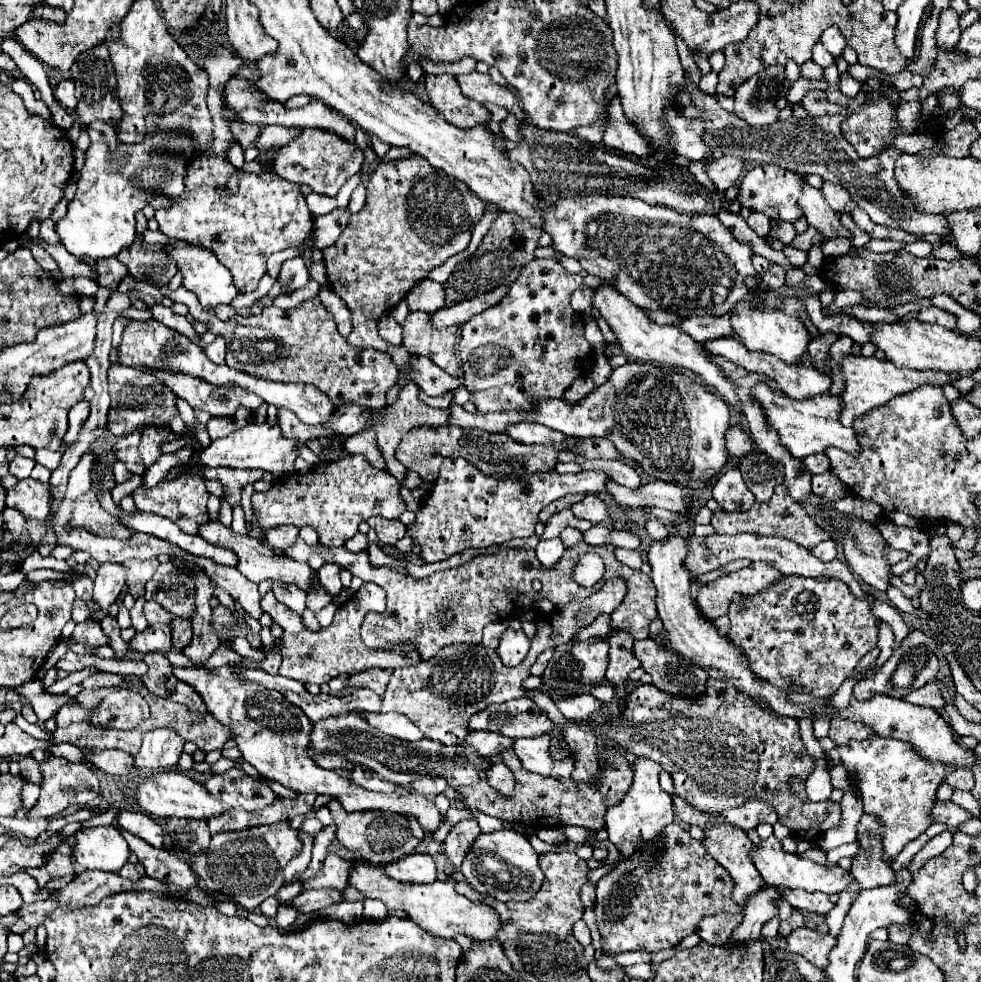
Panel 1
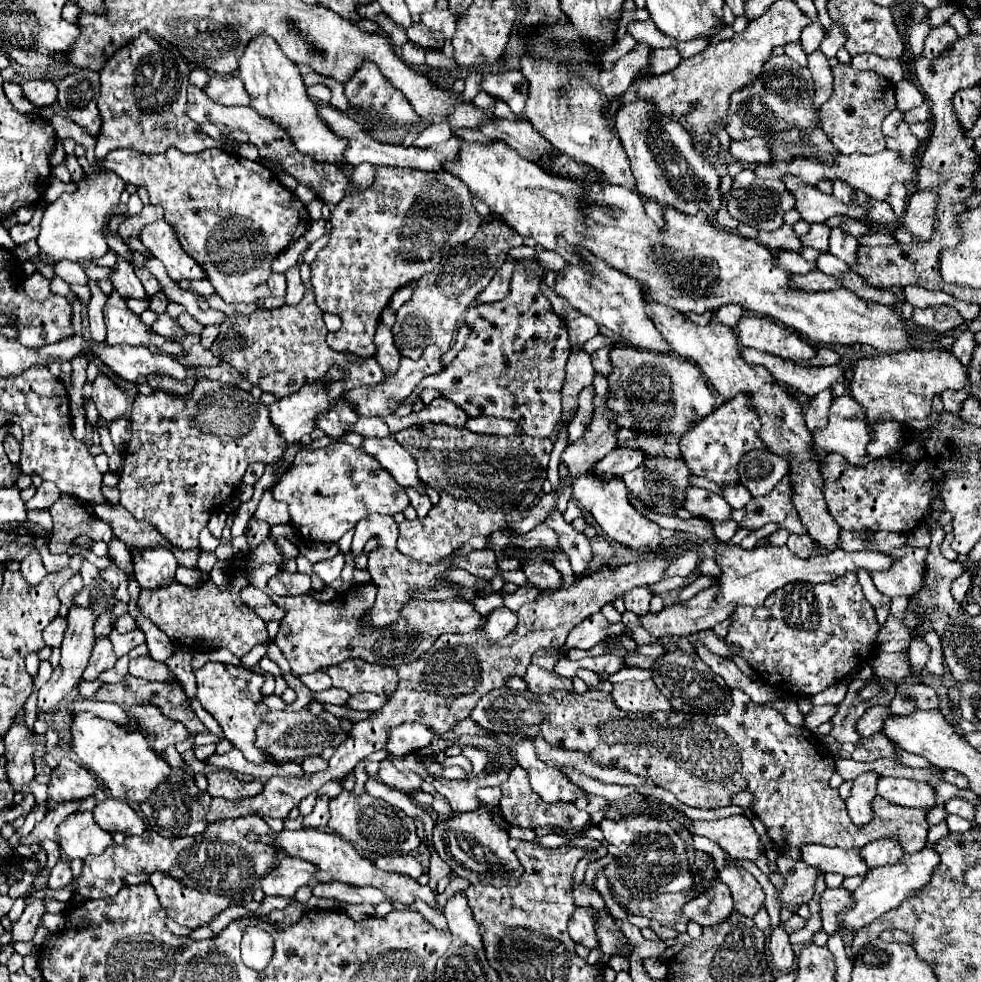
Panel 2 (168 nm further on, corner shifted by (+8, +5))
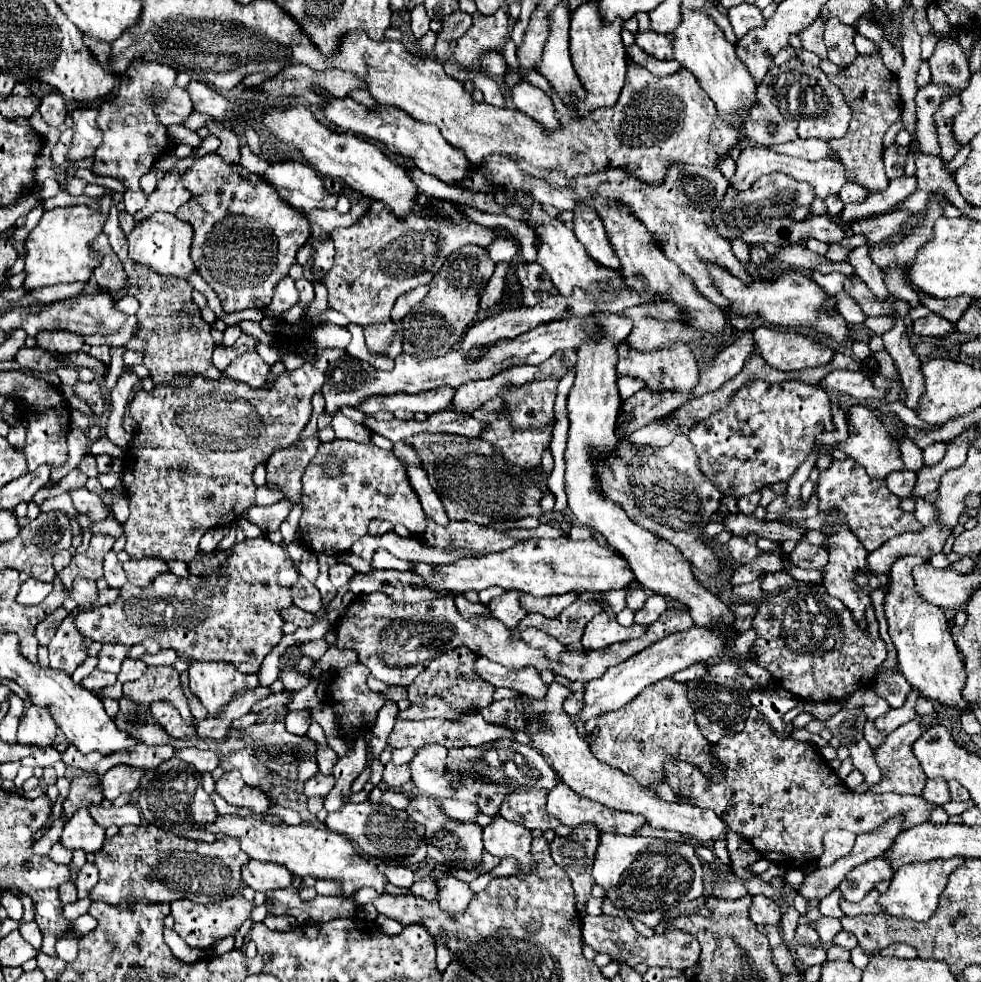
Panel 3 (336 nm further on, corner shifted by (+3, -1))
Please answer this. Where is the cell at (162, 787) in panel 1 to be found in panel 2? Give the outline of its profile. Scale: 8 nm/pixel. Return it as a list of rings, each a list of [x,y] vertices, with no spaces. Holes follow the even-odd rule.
[[[75,711],[71,725],[71,747],[81,759],[81,765],[95,773],[95,777],[109,789],[115,799],[129,799],[143,803],[149,799],[151,791],[165,783],[169,775],[169,765],[153,753],[139,731],[125,731],[123,727],[105,721],[89,711]]]

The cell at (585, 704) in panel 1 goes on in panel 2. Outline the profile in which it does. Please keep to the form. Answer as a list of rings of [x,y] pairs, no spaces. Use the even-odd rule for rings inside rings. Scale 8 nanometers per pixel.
[[[529,663],[529,669],[525,671],[523,679],[525,679],[529,691],[533,691],[533,693],[549,693],[549,691],[555,691],[555,689],[573,691],[571,679],[557,676],[547,669],[539,667],[539,665],[533,665],[533,663]]]

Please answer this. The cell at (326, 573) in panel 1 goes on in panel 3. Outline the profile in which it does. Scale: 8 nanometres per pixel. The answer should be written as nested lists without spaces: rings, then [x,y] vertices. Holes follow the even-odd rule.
[[[334,563],[330,569],[328,569],[328,577],[330,581],[334,583],[334,587],[344,587],[352,577],[354,577],[354,569],[346,563]]]

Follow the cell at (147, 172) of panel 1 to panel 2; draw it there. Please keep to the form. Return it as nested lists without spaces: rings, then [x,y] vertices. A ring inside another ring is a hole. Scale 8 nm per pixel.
[[[91,173],[87,179],[77,183],[77,191],[73,193],[65,193],[61,195],[57,201],[49,203],[45,207],[43,213],[43,221],[41,221],[41,233],[37,237],[37,245],[39,245],[39,261],[53,267],[55,263],[69,259],[69,261],[91,261],[95,257],[103,257],[109,247],[103,235],[103,225],[107,221],[109,211],[119,203],[119,195],[125,189],[125,181],[121,177],[117,177],[115,173]]]

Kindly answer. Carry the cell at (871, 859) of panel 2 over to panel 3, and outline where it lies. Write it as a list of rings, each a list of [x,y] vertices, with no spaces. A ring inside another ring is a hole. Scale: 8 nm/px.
[[[886,857],[870,859],[868,863],[862,863],[862,865],[854,867],[846,875],[846,879],[840,883],[842,897],[846,897],[850,901],[858,901],[868,891],[874,889],[874,883],[890,881],[892,875],[894,875],[894,867],[890,865],[890,861]]]

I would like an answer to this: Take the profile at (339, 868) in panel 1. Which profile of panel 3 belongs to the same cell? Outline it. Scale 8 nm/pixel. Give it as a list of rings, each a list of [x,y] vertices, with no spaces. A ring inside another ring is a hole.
[[[250,861],[246,867],[242,867],[242,879],[254,891],[266,893],[266,891],[276,891],[276,889],[288,889],[294,881],[294,875],[278,863]]]

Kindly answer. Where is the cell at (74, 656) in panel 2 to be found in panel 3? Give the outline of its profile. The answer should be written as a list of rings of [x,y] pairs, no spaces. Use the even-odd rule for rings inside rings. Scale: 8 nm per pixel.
[[[30,705],[18,727],[18,743],[46,749],[52,745],[56,731],[58,725],[54,723],[52,711],[48,707]]]

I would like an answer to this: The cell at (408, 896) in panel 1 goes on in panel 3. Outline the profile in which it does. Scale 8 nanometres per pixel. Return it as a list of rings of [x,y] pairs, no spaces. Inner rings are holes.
[[[220,815],[212,827],[204,827],[212,833],[222,833],[228,837],[240,837],[242,851],[250,855],[250,859],[258,861],[270,861],[270,863],[280,863],[288,871],[300,877],[316,877],[316,879],[330,879],[330,881],[340,881],[342,893],[352,895],[360,887],[370,887],[376,889],[378,893],[384,893],[388,879],[382,873],[376,873],[376,869],[354,851],[354,845],[342,837],[334,835],[332,831],[326,831],[324,827],[314,827],[314,825],[270,825],[266,821],[256,821],[252,817],[238,817],[238,815]]]

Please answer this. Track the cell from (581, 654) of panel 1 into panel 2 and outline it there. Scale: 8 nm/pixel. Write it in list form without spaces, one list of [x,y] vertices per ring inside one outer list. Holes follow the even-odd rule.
[[[595,613],[593,617],[587,617],[585,621],[581,621],[581,625],[577,625],[569,633],[565,649],[571,649],[571,647],[591,649],[593,645],[607,639],[609,635],[615,635],[615,633],[621,635],[623,631],[625,631],[623,623],[609,623],[601,613]]]

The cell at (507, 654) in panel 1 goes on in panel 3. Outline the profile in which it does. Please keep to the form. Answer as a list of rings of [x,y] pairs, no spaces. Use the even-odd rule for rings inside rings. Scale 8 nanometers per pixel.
[[[506,591],[504,595],[494,597],[488,603],[488,609],[490,609],[492,617],[500,619],[508,631],[512,631],[516,627],[516,623],[524,617],[524,609],[518,603],[520,595],[522,593],[518,593],[518,591]]]

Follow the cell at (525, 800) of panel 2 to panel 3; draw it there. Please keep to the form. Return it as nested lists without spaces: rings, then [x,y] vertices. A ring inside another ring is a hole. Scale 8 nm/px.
[[[532,789],[522,793],[510,793],[504,797],[500,815],[512,823],[524,825],[526,829],[556,829],[560,821],[554,815],[548,815],[544,809],[546,803],[546,791],[544,789]]]

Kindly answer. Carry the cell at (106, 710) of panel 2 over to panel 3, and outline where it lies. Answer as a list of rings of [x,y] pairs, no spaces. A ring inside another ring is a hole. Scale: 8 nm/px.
[[[182,747],[182,749],[176,749],[176,755],[200,773],[206,773],[206,771],[212,773],[218,767],[218,757],[212,751],[200,751],[196,747]]]

